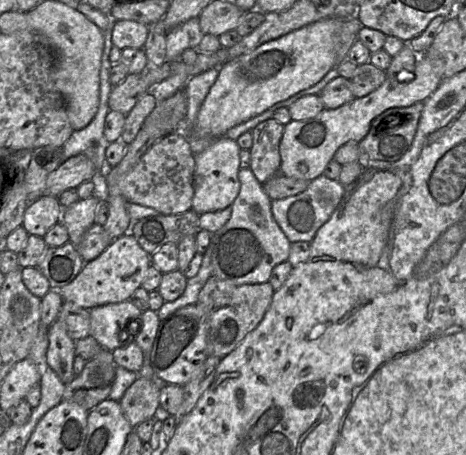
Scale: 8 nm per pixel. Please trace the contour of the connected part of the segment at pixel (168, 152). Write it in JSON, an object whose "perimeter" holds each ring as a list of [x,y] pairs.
{"perimeter":[[[182,131],[174,132],[155,142],[117,185],[108,188],[108,195],[121,195],[164,215],[180,214],[192,209],[194,171],[195,156],[188,136]]]}

